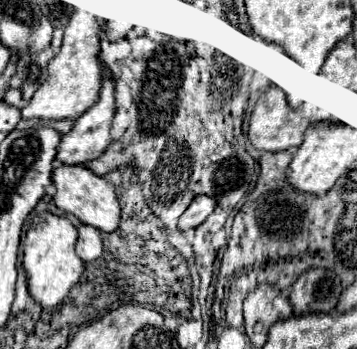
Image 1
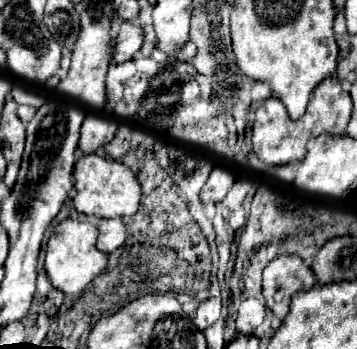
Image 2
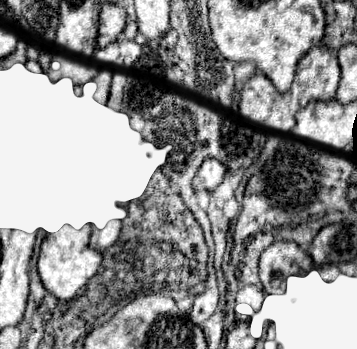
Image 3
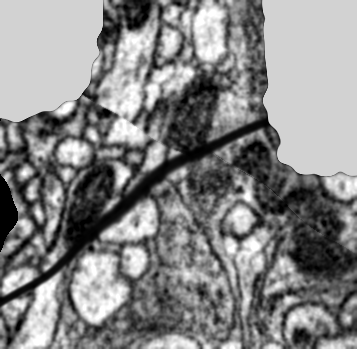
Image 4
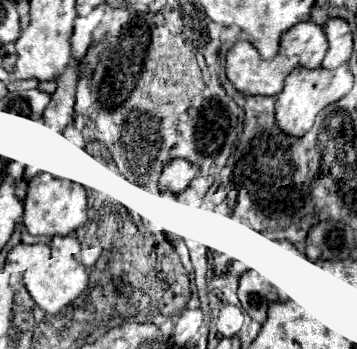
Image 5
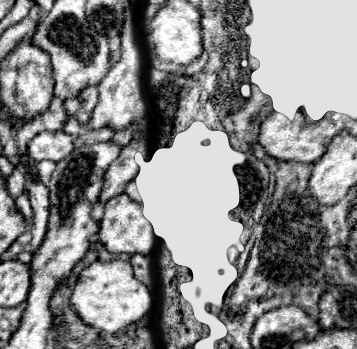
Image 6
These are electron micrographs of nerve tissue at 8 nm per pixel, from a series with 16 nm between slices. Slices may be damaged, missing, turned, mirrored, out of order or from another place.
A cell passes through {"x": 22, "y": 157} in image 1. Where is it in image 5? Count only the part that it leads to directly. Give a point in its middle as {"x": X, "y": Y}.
{"x": 0, "y": 162}

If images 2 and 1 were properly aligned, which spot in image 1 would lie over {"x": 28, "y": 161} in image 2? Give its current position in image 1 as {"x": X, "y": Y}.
{"x": 3, "y": 167}

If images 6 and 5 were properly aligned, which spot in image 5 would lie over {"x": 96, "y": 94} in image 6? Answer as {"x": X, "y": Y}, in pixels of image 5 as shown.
{"x": 15, "y": 52}

